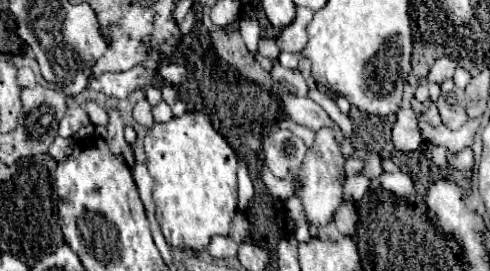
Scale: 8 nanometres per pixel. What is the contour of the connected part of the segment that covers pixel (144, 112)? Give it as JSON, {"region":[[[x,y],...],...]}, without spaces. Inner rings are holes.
{"region":[[[142,100],[142,102],[136,104],[136,108],[134,108],[134,118],[136,118],[140,124],[144,124],[144,126],[152,126],[152,124],[154,124],[154,122],[152,122],[152,114],[150,114],[150,104],[148,104],[146,100]]]}

